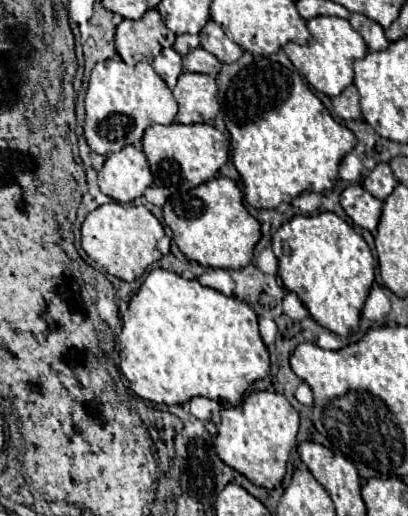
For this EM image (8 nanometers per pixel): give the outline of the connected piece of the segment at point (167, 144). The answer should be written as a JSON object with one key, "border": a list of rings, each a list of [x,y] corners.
{"border":[[[173,122],[169,126],[149,126],[143,136],[143,152],[151,166],[153,184],[169,190],[189,190],[205,180],[217,178],[219,168],[229,158],[229,142],[227,138],[211,124],[179,124]]]}

